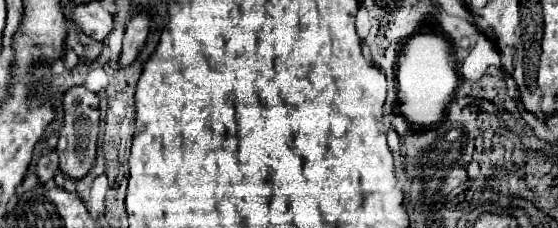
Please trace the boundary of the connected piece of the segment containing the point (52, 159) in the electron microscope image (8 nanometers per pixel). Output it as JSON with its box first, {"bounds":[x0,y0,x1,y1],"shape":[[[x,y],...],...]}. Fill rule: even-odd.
{"bounds":[36,151,58,183],"shape":[[[56,151],[44,153],[44,155],[40,157],[36,169],[38,169],[36,173],[38,173],[40,181],[42,181],[42,183],[50,183],[50,181],[54,179],[56,171],[58,171],[58,155],[56,155]]]}

